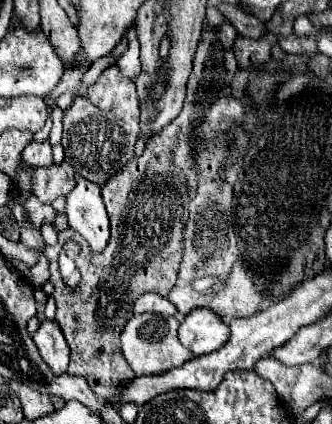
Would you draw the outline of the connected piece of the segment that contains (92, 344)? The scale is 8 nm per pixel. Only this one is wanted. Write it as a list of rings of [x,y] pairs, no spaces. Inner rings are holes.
[[[206,29],[194,55],[194,69],[188,79],[188,93],[182,113],[148,141],[144,153],[136,157],[136,161],[132,161],[132,165],[128,165],[120,177],[112,177],[112,181],[102,187],[102,197],[112,227],[106,249],[92,257],[92,253],[88,253],[88,245],[84,245],[84,239],[72,229],[60,231],[58,243],[54,247],[46,247],[50,281],[54,283],[52,297],[56,301],[56,323],[70,345],[70,365],[66,373],[84,377],[94,393],[114,393],[116,383],[134,377],[120,349],[120,333],[132,317],[132,301],[148,291],[168,295],[176,283],[178,261],[182,255],[180,233],[184,233],[184,221],[188,215],[186,205],[198,183],[198,171],[190,157],[192,147],[188,133],[204,119],[226,81],[228,73],[224,69],[224,47],[214,35],[214,29]],[[68,239],[76,241],[82,249],[82,281],[76,289],[68,289],[58,273],[58,255]]]

